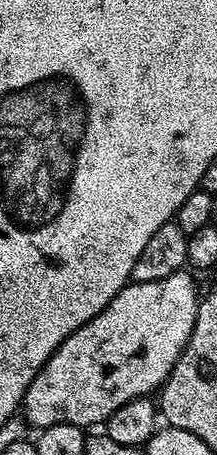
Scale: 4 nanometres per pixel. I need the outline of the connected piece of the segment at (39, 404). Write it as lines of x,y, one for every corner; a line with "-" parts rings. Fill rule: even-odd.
182,270
142,284
130,282
98,316
79,326
31,382
23,401
24,419
37,430
56,424
100,425
119,406
156,393
195,326
199,291
187,273

